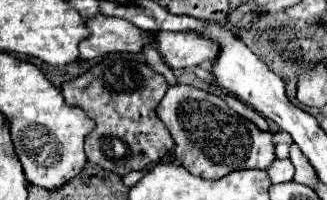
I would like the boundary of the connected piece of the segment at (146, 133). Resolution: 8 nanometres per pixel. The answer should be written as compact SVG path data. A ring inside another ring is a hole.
M110 55L82 77L64 83L62 95L66 103L80 107L96 121L96 129L86 139L86 155L90 163L124 177L134 169L148 169L162 161L174 149L168 127L158 119L156 107L168 89L166 79L150 69L144 61L124 55Z

